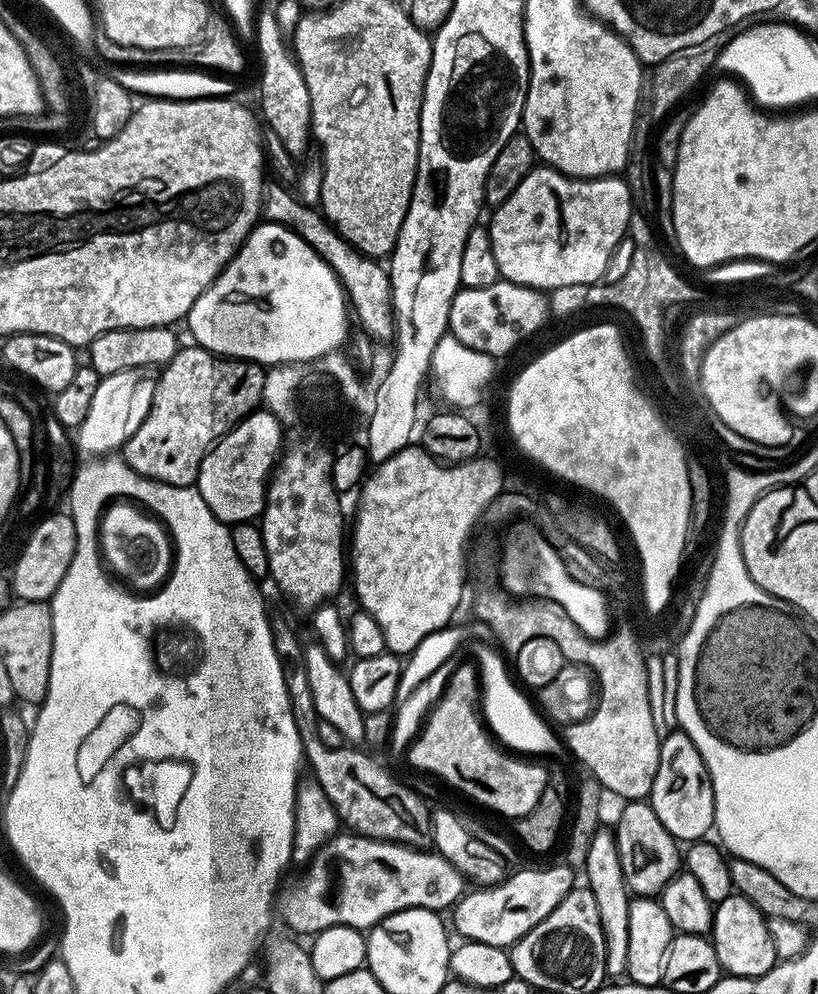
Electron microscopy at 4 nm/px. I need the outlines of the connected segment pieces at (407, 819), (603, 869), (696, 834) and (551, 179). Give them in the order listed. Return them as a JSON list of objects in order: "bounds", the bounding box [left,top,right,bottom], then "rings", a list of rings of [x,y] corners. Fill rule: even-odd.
[{"bounds":[271,617,432,849],"rings":[[[271,617],[272,633],[274,634],[274,646],[278,650],[278,658],[284,667],[286,688],[292,702],[292,713],[298,722],[298,734],[302,738],[304,758],[307,767],[312,767],[311,775],[326,790],[326,798],[334,802],[334,810],[339,814],[341,821],[348,824],[353,833],[368,836],[372,840],[389,840],[395,844],[409,844],[412,848],[427,849],[432,839],[432,812],[424,805],[424,800],[416,792],[411,792],[400,780],[395,780],[380,764],[375,764],[364,752],[359,752],[359,747],[345,746],[331,748],[322,742],[322,734],[318,734],[320,720],[314,710],[314,694],[310,691],[310,681],[306,678],[306,662],[304,661],[304,648],[296,637],[296,632],[283,620],[282,617]]]},{"bounds":[582,826,630,978],"rings":[[[601,826],[596,829],[594,838],[590,840],[590,854],[582,869],[588,875],[586,886],[594,894],[594,902],[598,902],[598,922],[602,922],[602,938],[606,938],[606,970],[608,976],[620,978],[627,973],[627,952],[630,947],[630,895],[624,875],[622,862],[618,858],[616,833],[611,827]]]},{"bounds":[650,731,716,842],"rings":[[[669,731],[660,741],[658,774],[654,774],[650,803],[654,814],[658,814],[658,822],[670,830],[677,842],[700,842],[707,832],[713,831],[716,815],[710,774],[706,762],[702,762],[702,754],[698,754],[694,742],[684,732]]]},{"bounds":[487,167,634,294],"rings":[[[533,167],[518,182],[518,190],[506,198],[491,213],[492,224],[487,225],[494,250],[494,262],[498,262],[501,277],[518,286],[538,288],[549,294],[556,287],[576,286],[582,288],[600,281],[600,272],[606,262],[617,255],[616,247],[624,235],[630,232],[634,220],[634,205],[627,179],[615,176],[599,176],[593,180],[576,180],[562,174],[556,168]]]}]

